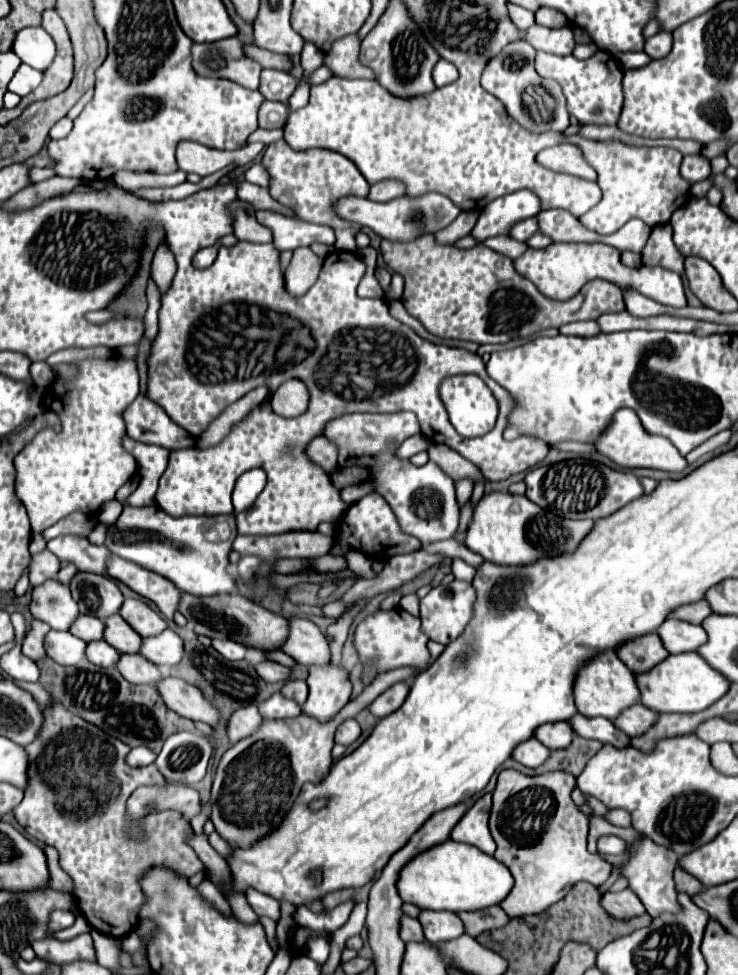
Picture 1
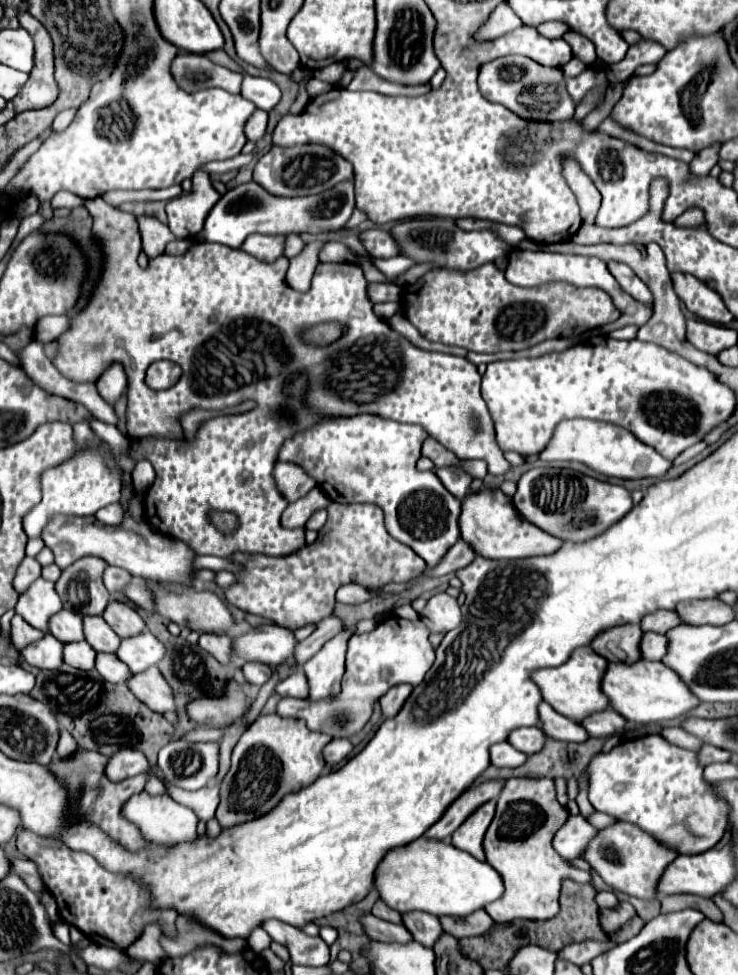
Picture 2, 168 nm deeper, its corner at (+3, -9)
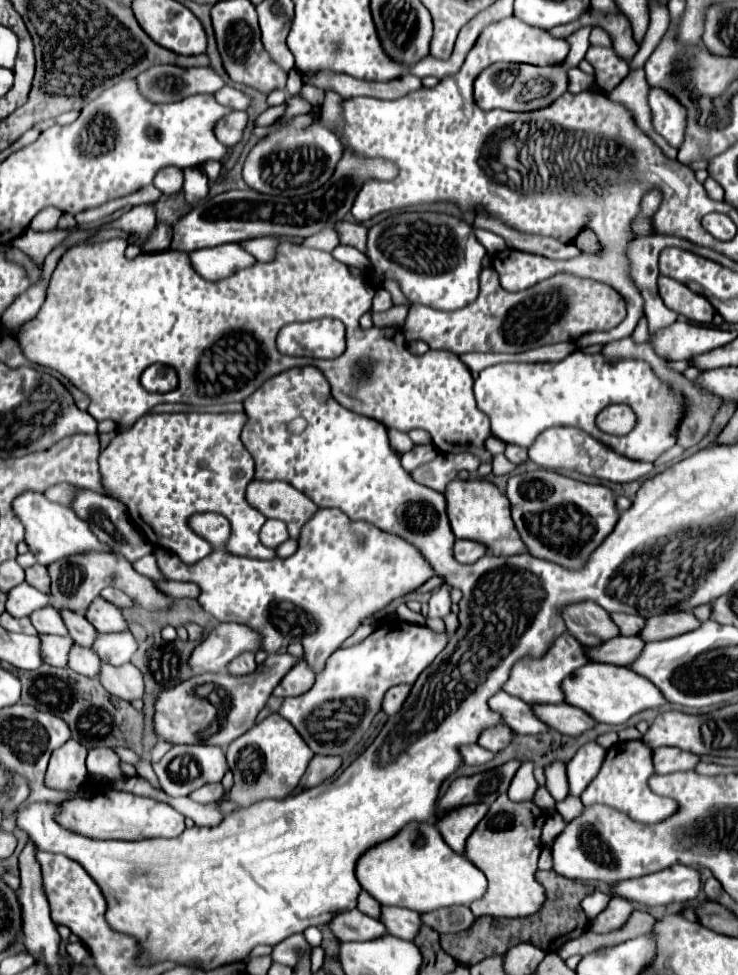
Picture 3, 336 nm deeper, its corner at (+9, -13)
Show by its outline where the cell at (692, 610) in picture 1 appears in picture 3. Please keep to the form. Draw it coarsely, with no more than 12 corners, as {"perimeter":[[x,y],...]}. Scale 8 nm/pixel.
{"perimeter":[[610,613],[620,635],[636,635],[644,627],[644,617]]}

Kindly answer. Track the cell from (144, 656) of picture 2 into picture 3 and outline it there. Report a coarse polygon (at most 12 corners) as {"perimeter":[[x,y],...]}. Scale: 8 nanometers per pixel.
{"perimeter":[[130,631],[98,633],[92,651],[110,665],[128,663],[138,643]]}

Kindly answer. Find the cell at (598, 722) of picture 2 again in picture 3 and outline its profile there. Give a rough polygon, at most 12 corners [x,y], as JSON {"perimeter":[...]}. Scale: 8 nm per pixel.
{"perimeter":[[534,705],[538,717],[564,735],[596,725],[572,705]]}

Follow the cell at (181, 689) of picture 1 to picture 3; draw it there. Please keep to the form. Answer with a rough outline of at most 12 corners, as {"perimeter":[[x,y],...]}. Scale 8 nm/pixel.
{"perimeter":[[100,665],[102,687],[126,701],[142,699],[142,673],[126,665]]}

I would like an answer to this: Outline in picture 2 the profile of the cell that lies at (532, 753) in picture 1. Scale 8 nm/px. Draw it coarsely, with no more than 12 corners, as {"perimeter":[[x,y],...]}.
{"perimeter":[[510,743],[490,749],[494,767],[520,767],[528,759]]}

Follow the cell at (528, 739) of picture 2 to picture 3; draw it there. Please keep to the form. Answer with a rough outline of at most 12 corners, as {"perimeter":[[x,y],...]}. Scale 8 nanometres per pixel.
{"perimeter":[[506,725],[484,729],[476,743],[498,753],[510,743],[514,733]]}

